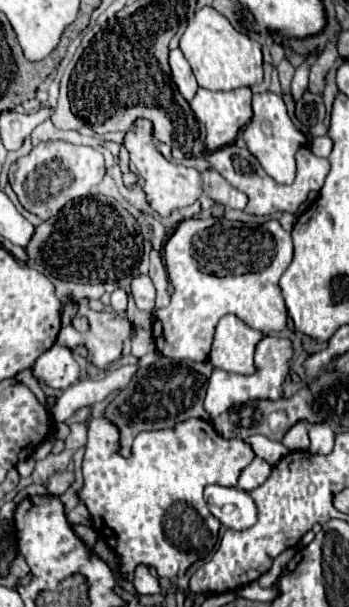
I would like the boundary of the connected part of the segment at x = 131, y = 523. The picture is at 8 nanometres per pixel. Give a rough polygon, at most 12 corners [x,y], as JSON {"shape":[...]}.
{"shape":[[188,420],[88,424],[78,498],[128,580],[176,580],[218,542],[208,484],[236,486],[244,440]]}

